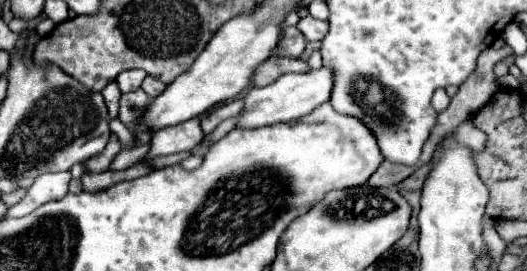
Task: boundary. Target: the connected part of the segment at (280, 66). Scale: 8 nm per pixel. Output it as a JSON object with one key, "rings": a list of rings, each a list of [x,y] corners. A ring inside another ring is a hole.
{"rings":[[[270,56],[270,60],[266,60],[252,78],[254,86],[268,86],[274,80],[278,80],[278,76],[288,74],[288,72],[308,72],[310,66],[308,62],[300,60],[300,58],[278,58],[278,56]]]}

